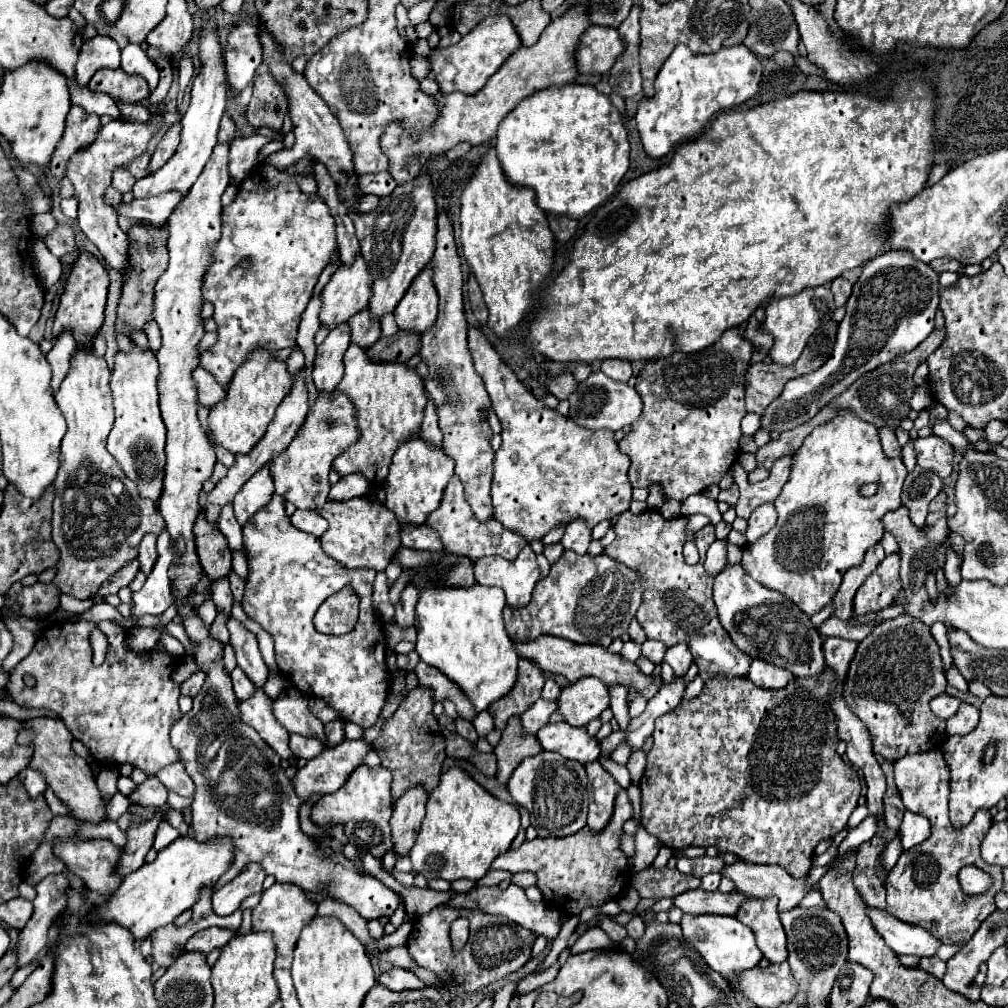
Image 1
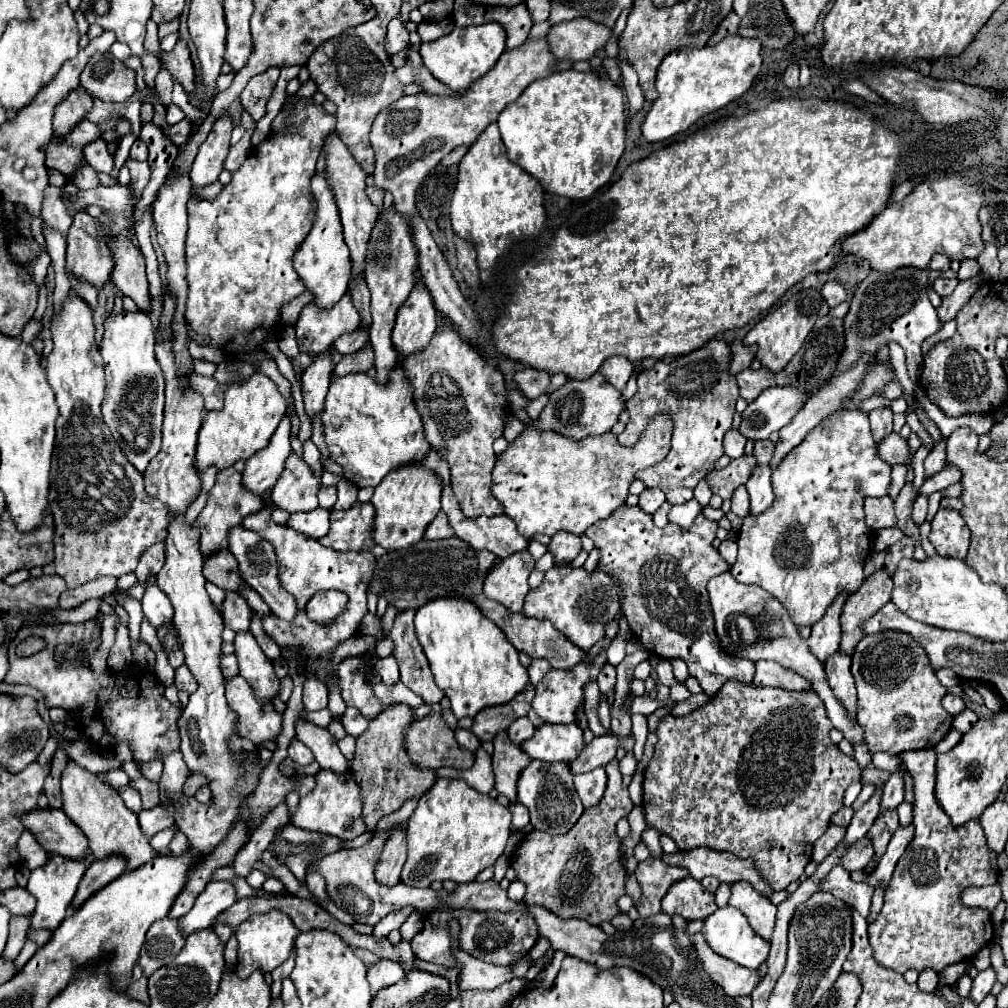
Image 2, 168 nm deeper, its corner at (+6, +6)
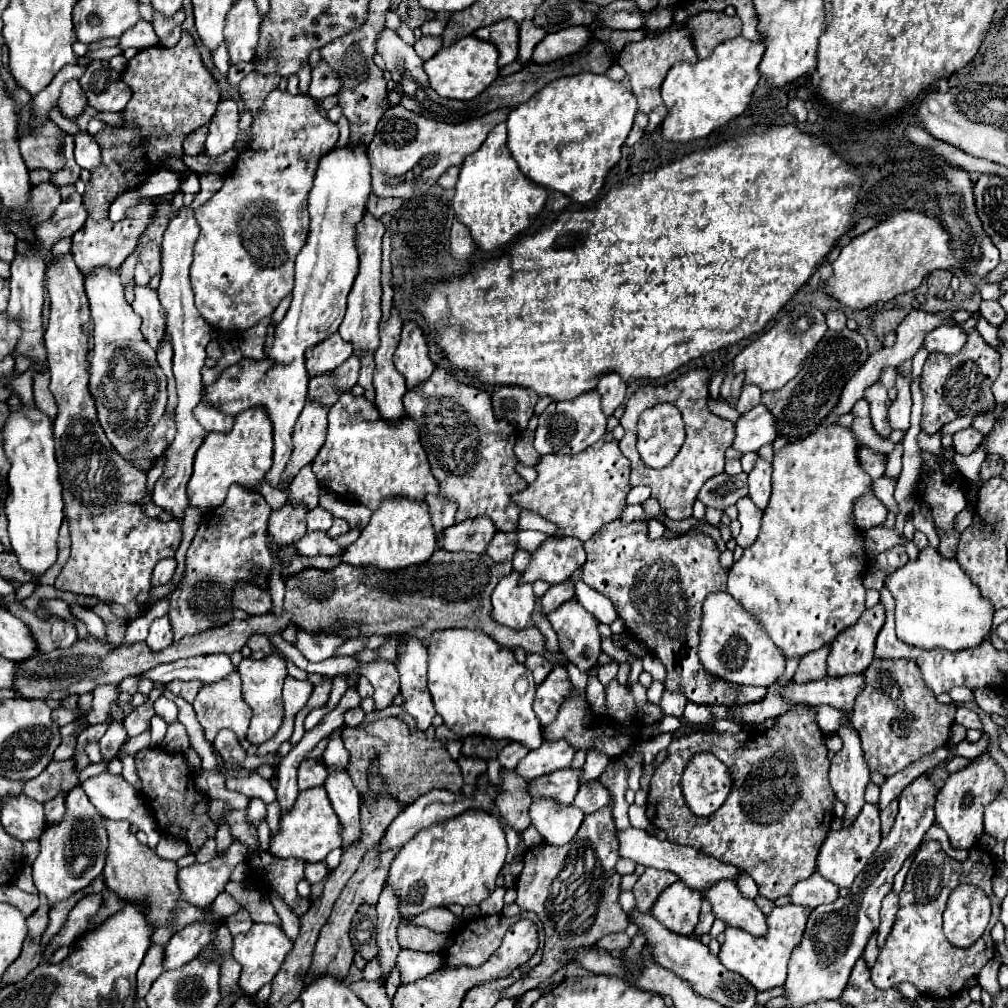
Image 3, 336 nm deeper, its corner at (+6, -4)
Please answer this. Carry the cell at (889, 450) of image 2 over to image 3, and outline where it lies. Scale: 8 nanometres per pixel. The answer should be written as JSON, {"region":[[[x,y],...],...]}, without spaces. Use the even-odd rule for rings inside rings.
{"region":[[[859,447],[857,459],[859,459],[859,463],[861,463],[861,467],[865,469],[867,475],[871,475],[873,479],[883,477],[883,473],[885,473],[885,455],[875,453],[867,447]]]}

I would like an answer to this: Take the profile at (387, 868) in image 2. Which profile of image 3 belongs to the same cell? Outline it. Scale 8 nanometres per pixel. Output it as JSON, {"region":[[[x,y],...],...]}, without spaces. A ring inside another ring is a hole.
{"region":[[[385,887],[379,903],[377,903],[377,947],[379,947],[379,963],[381,963],[381,983],[387,983],[391,969],[397,963],[397,953],[401,951],[397,943],[397,925],[399,925],[399,903],[393,889]]]}

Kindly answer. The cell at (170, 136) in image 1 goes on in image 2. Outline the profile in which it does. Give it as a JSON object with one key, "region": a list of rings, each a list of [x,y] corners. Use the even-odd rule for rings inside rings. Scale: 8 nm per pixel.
{"region":[[[155,103],[153,123],[155,123],[177,147],[185,145],[185,141],[187,141],[189,135],[191,135],[191,121],[189,121],[189,119],[183,119],[183,121],[179,121],[179,123],[175,123],[175,125],[169,125],[169,123],[165,121],[165,117],[161,115],[161,111],[165,111],[165,107],[163,107],[161,103]]]}

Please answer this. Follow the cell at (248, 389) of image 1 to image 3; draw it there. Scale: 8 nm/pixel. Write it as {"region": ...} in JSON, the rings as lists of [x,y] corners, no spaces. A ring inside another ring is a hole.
{"region":[[[259,407],[243,411],[235,417],[235,425],[231,433],[209,433],[205,443],[199,447],[195,455],[193,475],[187,485],[187,495],[191,507],[199,509],[201,515],[215,511],[227,497],[227,491],[233,483],[255,489],[265,481],[273,465],[273,427],[267,419],[267,413]]]}

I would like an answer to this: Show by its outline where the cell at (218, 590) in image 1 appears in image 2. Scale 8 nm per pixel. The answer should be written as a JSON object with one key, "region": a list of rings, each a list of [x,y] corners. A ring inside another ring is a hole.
{"region":[[[235,591],[225,593],[223,605],[221,605],[221,615],[223,615],[225,627],[229,627],[233,631],[249,631],[251,609],[239,593],[235,593]]]}

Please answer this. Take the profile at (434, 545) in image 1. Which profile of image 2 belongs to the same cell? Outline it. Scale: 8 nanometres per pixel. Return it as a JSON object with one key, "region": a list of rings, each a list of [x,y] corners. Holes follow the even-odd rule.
{"region":[[[439,511],[431,525],[425,529],[425,539],[447,539],[447,537],[453,537],[453,529],[447,523],[447,515]]]}

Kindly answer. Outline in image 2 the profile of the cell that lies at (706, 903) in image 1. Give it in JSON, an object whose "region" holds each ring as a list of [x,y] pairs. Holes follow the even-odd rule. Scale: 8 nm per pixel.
{"region":[[[693,877],[681,879],[663,897],[661,909],[667,915],[681,915],[683,919],[705,919],[711,915],[717,905],[715,905],[715,895],[705,891],[699,881]]]}

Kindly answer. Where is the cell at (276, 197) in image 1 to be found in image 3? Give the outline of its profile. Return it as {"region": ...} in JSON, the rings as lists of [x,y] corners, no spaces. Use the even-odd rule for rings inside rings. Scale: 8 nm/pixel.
{"region":[[[275,89],[263,101],[253,117],[247,149],[225,175],[223,187],[207,203],[195,209],[201,235],[195,243],[195,259],[191,263],[191,285],[195,305],[207,323],[223,331],[245,331],[259,319],[271,315],[279,301],[291,293],[295,257],[309,233],[307,193],[311,191],[319,159],[335,147],[337,139],[337,125],[315,109],[313,97],[289,95],[287,91]]]}

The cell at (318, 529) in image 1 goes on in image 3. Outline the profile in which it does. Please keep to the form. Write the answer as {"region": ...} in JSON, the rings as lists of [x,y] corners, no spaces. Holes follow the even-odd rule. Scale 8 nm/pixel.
{"region":[[[359,529],[349,531],[337,539],[331,539],[323,531],[315,531],[315,533],[307,533],[303,539],[297,539],[297,551],[299,555],[305,555],[305,557],[315,557],[315,555],[335,557],[335,555],[343,555],[343,551],[351,543],[355,543],[357,537],[359,537]]]}

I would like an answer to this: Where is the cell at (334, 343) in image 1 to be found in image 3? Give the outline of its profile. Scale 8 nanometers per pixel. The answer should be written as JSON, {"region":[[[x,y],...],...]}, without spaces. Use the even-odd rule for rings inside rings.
{"region":[[[315,401],[307,403],[295,423],[293,453],[279,477],[279,485],[291,483],[305,465],[313,463],[317,451],[325,443],[325,431],[327,431],[327,409]]]}

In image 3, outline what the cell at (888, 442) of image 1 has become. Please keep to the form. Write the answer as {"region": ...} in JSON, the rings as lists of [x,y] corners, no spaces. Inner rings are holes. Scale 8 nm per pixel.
{"region":[[[875,383],[873,387],[869,387],[869,391],[865,391],[865,401],[869,401],[871,405],[871,419],[873,419],[873,427],[881,437],[887,437],[891,433],[891,427],[887,423],[887,411],[889,411],[889,397],[887,397],[887,389],[881,383]]]}

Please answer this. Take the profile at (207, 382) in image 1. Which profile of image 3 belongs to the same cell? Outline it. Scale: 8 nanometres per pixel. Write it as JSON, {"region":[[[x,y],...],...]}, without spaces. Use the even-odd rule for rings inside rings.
{"region":[[[199,403],[199,405],[193,409],[193,415],[195,415],[195,419],[203,425],[205,431],[229,433],[229,431],[233,429],[233,423],[235,423],[235,417],[225,415],[225,413],[221,413],[221,411],[217,411],[215,407],[209,407],[207,403]]]}

